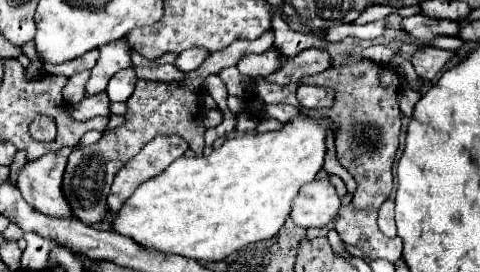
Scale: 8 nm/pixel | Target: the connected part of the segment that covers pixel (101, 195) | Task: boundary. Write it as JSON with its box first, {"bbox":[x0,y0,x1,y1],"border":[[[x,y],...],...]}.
{"bbox":[61,31,273,225],"border":[[[267,31],[265,35],[261,35],[255,41],[235,41],[229,47],[209,55],[205,59],[205,65],[201,65],[197,71],[185,73],[185,77],[181,81],[163,83],[163,81],[139,79],[133,95],[127,99],[127,111],[123,115],[125,123],[115,129],[107,129],[103,133],[103,137],[93,145],[75,147],[69,155],[69,163],[65,167],[61,187],[63,187],[63,195],[65,195],[73,215],[87,225],[101,221],[107,215],[105,199],[109,195],[109,187],[113,183],[115,173],[123,167],[123,163],[127,163],[131,157],[135,157],[145,143],[149,143],[151,139],[155,139],[159,135],[179,135],[185,141],[189,141],[189,149],[195,155],[201,155],[205,149],[205,141],[203,141],[205,125],[203,125],[203,113],[197,105],[199,103],[197,99],[199,99],[199,93],[203,91],[203,81],[209,75],[219,73],[225,67],[237,65],[239,59],[245,55],[265,53],[271,45],[273,45],[273,31]]]}

